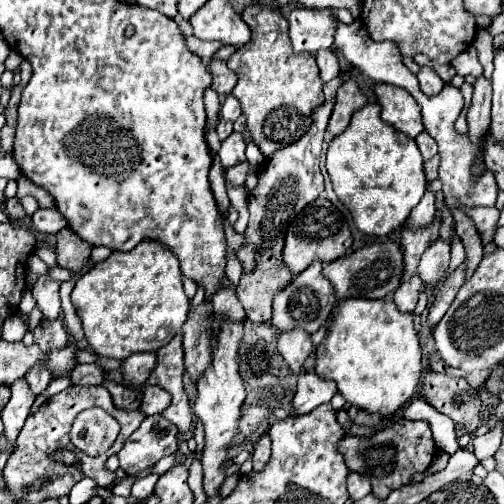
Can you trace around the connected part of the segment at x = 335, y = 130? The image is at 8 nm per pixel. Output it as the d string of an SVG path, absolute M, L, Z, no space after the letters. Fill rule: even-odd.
M352 80L344 82L344 86L338 88L336 106L334 106L334 112L332 112L330 122L328 122L330 138L334 138L334 136L338 136L340 132L346 130L352 114L356 110L360 110L360 106L366 106L366 96L358 90L358 86Z

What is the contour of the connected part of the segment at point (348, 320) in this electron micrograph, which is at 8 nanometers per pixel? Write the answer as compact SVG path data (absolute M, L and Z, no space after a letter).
M350 298L340 304L326 338L316 348L316 374L332 378L350 406L390 418L416 392L422 372L422 352L412 314L404 314L394 302Z

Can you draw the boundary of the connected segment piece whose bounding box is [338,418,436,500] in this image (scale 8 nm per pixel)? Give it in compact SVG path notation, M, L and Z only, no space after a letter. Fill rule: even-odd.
M398 420L392 428L380 430L374 434L374 438L354 438L348 436L340 440L338 452L344 456L344 462L350 472L360 472L362 476L368 476L372 482L372 494L378 500L386 500L386 496L408 484L410 476L416 472L424 472L436 454L436 446L432 440L430 426L426 422L414 422L414 420Z

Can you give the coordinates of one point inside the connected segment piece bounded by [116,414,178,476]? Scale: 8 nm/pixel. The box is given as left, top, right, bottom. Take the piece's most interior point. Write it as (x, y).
(156, 437)

